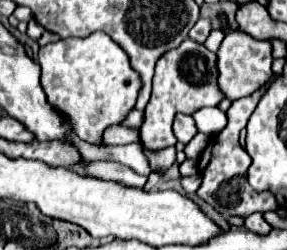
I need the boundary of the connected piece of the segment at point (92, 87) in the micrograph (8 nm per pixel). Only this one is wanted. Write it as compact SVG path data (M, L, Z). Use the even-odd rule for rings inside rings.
M105 32L47 44L39 50L37 62L41 66L41 88L47 94L47 102L69 120L71 130L81 140L97 146L103 142L103 132L109 126L121 124L127 118L143 86L125 50Z

